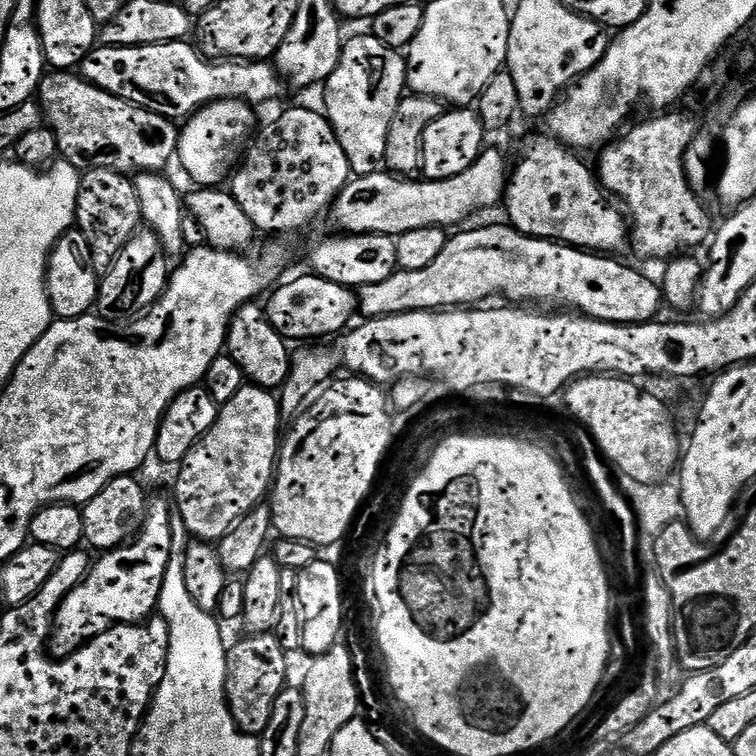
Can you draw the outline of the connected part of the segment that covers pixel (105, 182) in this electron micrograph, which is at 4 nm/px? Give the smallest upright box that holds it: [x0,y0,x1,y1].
[76,170,142,274]

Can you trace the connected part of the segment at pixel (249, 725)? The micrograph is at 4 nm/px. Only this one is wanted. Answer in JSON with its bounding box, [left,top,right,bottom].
[228,634,289,737]

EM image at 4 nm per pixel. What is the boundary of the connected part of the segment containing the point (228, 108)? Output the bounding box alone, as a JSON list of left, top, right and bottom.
[178,100,258,188]

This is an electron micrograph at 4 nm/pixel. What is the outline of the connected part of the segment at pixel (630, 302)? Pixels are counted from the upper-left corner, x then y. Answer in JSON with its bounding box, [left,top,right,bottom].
[358,223,662,324]

